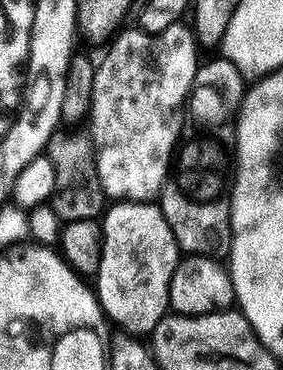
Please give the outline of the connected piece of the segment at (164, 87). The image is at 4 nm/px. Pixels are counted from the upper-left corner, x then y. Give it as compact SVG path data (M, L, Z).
M184 22L171 25L171 29L163 29L161 35L142 31L137 25L133 25L130 31L125 30L118 30L108 44L110 47L105 60L96 64L87 135L93 140L97 181L102 192L108 198L110 195L110 200L113 201L143 204L160 196L161 189L171 174L171 164L182 138L181 115L183 119L183 108L197 76L199 44L192 26Z

